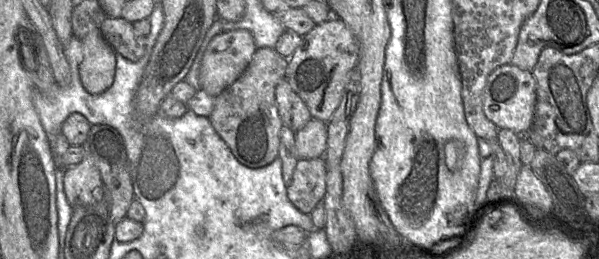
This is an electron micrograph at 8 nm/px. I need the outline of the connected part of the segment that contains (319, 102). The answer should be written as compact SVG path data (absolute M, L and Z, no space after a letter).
M332 17L303 36L302 43L288 59L285 77L308 107L311 117L328 123L341 101L348 73L357 67L358 61L355 36L342 19Z

